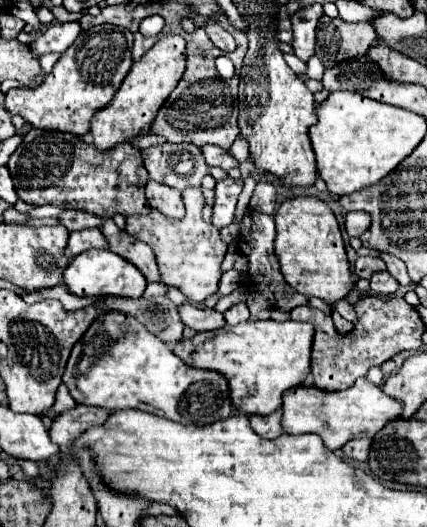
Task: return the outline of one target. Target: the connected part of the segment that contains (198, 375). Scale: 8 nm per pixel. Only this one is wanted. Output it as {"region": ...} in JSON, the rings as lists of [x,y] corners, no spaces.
{"region":[[[100,311],[72,347],[62,383],[80,405],[96,405],[108,411],[142,409],[182,425],[202,427],[236,413],[222,373],[188,367],[164,341],[122,311]]]}

